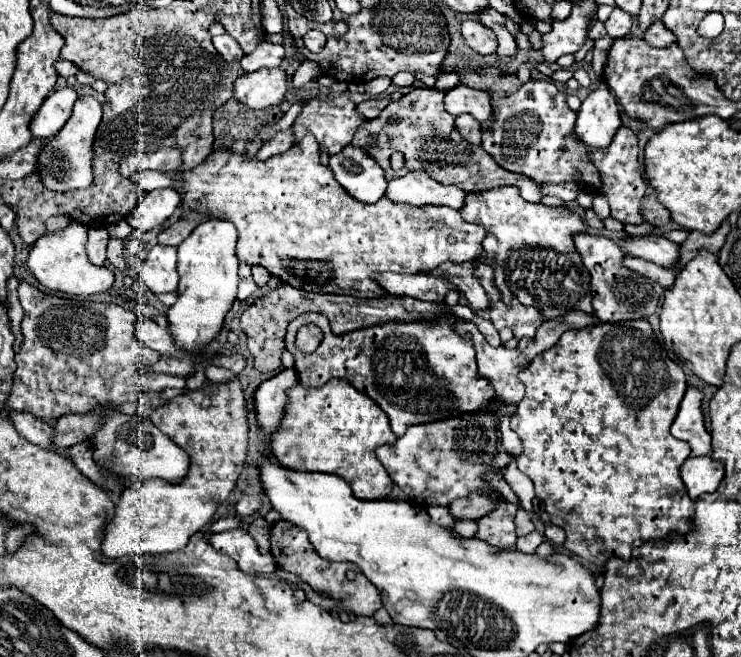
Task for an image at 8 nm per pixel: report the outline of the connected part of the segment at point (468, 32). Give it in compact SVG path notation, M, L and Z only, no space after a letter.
M465 20L461 26L465 42L479 54L493 54L497 50L497 36L479 20Z

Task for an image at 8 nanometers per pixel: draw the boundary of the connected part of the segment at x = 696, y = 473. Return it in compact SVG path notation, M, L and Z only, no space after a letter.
M699 456L699 458L687 458L681 466L681 478L685 486L691 486L691 498L697 500L705 492L717 490L725 470L721 462L711 460L709 456Z

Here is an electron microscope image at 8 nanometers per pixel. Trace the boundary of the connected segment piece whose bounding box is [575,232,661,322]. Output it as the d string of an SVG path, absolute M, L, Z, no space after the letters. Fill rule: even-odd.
M577 232L575 234L575 248L577 252L581 254L583 258L583 264L585 268L589 270L591 274L591 292L593 292L593 308L595 308L595 314L601 322L625 322L625 320L637 320L637 318L647 318L651 316L655 310L657 310L657 304L659 304L659 298L657 296L657 288L643 276L627 270L621 260L623 260L623 250L617 246L617 242L601 236L601 234L589 234L589 232Z

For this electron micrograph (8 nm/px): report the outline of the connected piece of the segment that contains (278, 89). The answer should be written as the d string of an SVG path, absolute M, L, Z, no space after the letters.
M261 68L237 78L233 98L253 110L261 110L267 106L277 106L285 92L287 76L283 68Z

